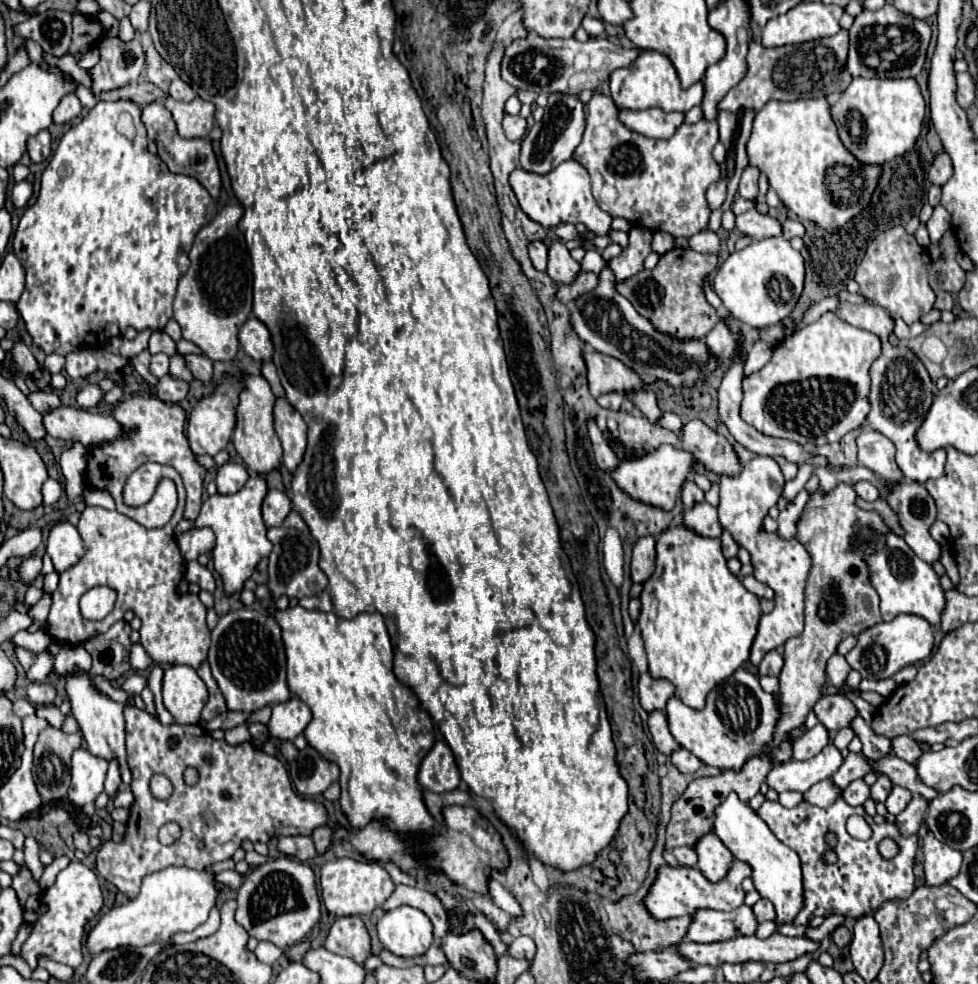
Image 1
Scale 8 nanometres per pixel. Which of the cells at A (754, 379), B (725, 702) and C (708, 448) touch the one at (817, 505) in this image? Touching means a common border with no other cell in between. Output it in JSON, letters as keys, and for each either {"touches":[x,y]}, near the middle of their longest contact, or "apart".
{"A":"apart","B":{"touches":[777,720]},"C":"apart"}

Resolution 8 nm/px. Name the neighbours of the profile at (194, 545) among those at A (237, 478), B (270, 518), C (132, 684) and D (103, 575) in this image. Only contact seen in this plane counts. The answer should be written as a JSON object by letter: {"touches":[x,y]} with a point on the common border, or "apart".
{"A":"apart","B":"apart","C":"apart","D":{"touches":[179,550]}}

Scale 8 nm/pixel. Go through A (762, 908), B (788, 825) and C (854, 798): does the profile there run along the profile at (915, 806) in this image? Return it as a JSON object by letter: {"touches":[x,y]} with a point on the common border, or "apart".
{"A":"apart","B":{"touches":[902,834]},"C":"apart"}

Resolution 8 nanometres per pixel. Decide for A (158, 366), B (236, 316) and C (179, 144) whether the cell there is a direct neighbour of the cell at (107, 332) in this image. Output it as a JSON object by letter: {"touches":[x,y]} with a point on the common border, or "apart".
{"A":"apart","B":{"touches":[190,261]},"C":{"touches":[187,174]}}

